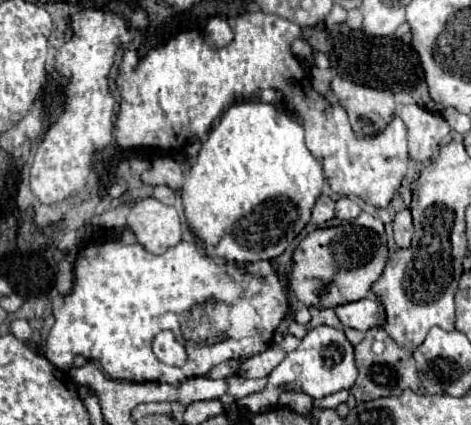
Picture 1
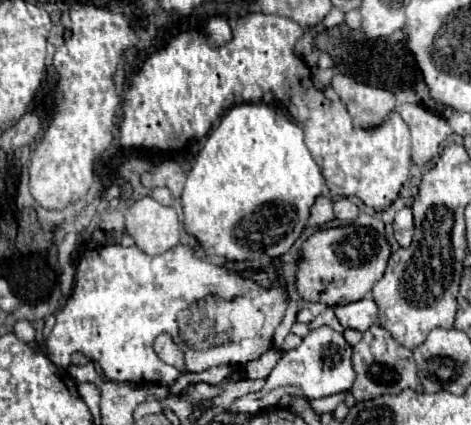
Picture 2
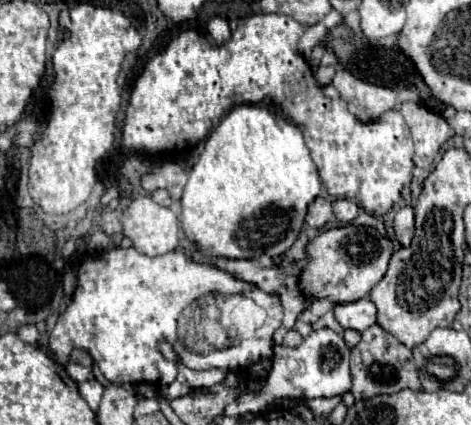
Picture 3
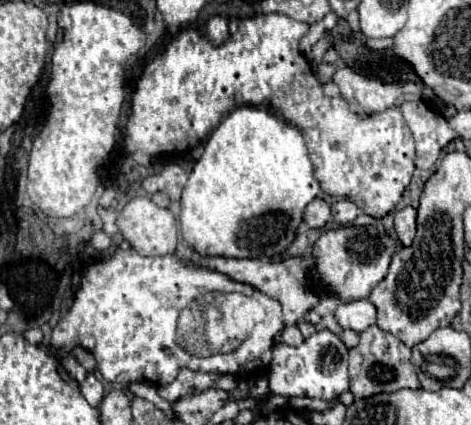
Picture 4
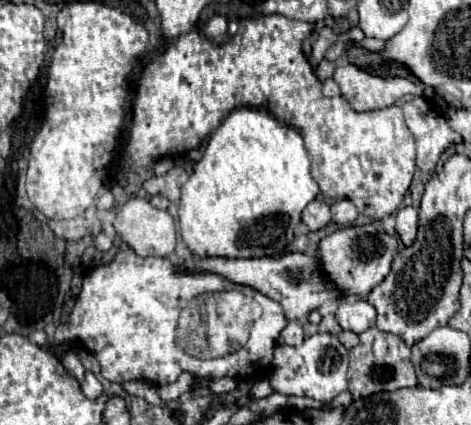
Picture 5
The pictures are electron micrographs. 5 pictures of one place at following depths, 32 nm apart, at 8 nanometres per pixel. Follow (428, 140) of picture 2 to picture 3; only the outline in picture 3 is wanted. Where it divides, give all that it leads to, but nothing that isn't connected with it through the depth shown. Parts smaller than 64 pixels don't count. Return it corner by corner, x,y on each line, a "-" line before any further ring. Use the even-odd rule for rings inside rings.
406,102
400,106
400,114
410,126
414,140
414,164
418,168
430,168
438,156
440,146
454,136
454,130
440,116
430,112
426,106
416,102

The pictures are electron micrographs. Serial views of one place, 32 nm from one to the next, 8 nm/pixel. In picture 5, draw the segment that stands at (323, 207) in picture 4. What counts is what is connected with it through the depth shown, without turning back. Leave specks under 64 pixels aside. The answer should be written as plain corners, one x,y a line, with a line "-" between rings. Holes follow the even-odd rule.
312,200
306,208
304,208
304,216
302,222
310,228
310,230
320,230
330,222
330,206
324,200

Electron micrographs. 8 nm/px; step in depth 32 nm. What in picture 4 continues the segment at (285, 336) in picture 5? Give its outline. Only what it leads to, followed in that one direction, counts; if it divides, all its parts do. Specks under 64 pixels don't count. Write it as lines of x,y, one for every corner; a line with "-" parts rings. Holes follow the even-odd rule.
288,326
286,330
284,330
284,334
282,334
282,340
284,340
284,344
288,344
288,346
300,346
302,344
302,334
300,334
300,330
296,328
296,326

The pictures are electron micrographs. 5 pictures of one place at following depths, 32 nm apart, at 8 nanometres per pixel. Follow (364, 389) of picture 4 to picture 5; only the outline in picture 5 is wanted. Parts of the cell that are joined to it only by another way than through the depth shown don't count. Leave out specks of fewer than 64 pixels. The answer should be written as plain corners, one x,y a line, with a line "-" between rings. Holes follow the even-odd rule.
368,328
360,334
360,344
350,350
350,368
348,368
348,390
354,398
372,396
378,392
394,392
406,386
418,386
414,366
410,362
410,348
394,334
382,332
378,328

